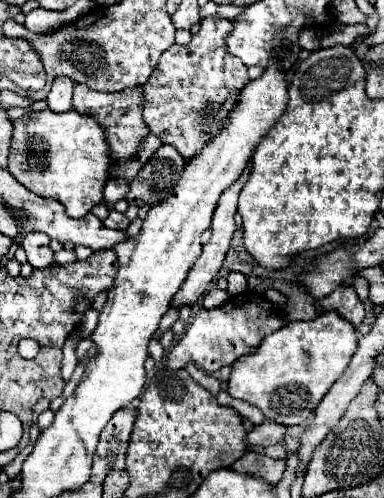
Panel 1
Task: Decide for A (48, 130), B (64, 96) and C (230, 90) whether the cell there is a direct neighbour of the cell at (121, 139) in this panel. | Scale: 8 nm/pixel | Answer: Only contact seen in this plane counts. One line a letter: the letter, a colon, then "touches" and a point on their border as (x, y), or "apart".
A: touches (101, 127)
B: touches (72, 97)
C: touches (142, 111)

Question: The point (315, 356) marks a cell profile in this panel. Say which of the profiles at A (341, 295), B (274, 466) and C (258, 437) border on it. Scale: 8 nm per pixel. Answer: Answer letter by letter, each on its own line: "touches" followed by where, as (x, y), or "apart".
A: touches (339, 315)
B: apart
C: touches (277, 422)

